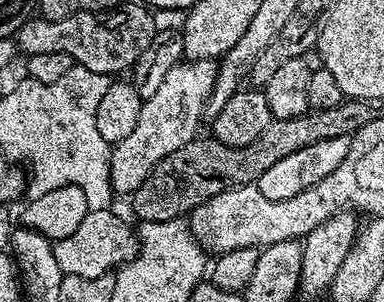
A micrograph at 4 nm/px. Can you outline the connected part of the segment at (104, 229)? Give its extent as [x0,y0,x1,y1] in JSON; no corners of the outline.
[54,209,137,279]

